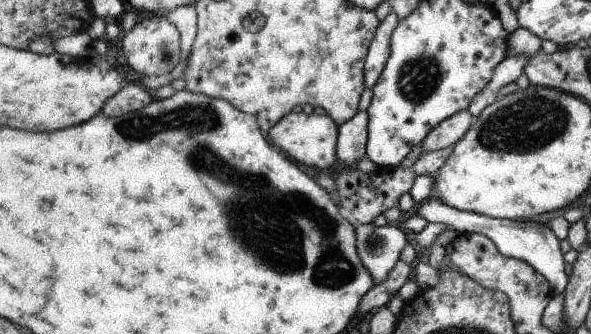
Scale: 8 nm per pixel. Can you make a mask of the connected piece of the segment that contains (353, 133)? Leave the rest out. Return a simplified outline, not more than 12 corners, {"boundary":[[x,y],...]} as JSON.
{"boundary":[[368,113],[340,125],[338,166],[366,157]]}

